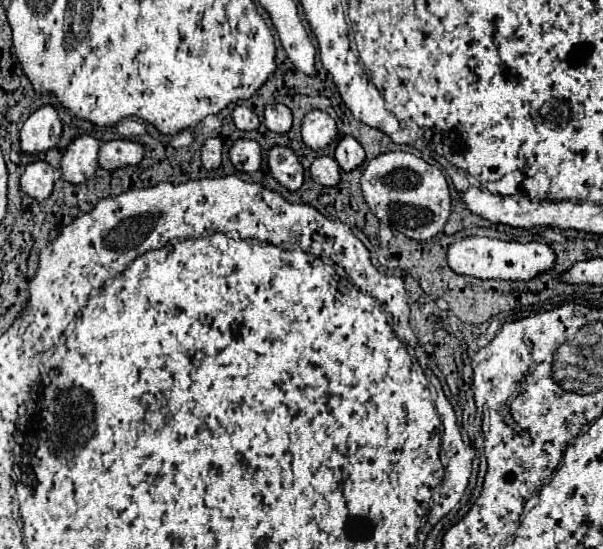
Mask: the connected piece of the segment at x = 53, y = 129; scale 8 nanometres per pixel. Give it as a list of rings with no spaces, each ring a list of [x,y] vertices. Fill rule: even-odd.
[[[53,107],[37,109],[21,127],[21,151],[37,155],[53,149],[61,137],[61,121]]]

